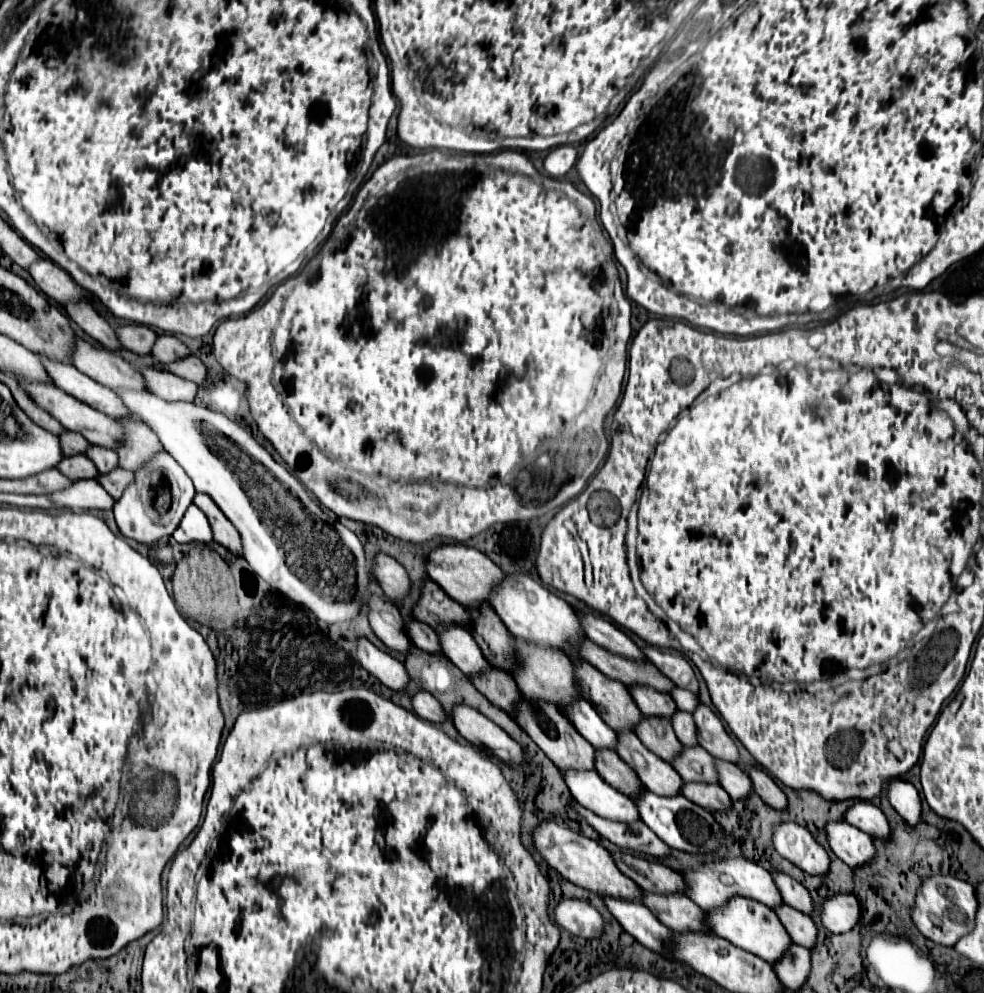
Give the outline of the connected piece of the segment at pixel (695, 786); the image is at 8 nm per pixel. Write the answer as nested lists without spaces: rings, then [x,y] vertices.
[[[685,783],[683,785],[683,795],[709,809],[709,811],[729,811],[733,807],[731,797],[725,793],[725,789],[721,789],[719,785],[701,785],[701,783]]]

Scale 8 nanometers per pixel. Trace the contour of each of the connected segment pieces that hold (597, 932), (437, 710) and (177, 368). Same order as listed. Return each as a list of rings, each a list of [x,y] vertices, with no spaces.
[[[563,899],[555,909],[555,923],[583,939],[599,939],[605,927],[601,913],[579,899]]]
[[[427,691],[417,693],[417,695],[413,695],[411,701],[413,701],[415,713],[421,715],[423,719],[427,719],[427,721],[431,721],[435,725],[439,725],[439,723],[443,723],[447,719],[441,703],[431,693],[427,693]]]
[[[185,357],[185,359],[179,359],[179,361],[175,361],[171,365],[165,365],[165,367],[167,367],[169,373],[175,373],[175,375],[179,375],[183,379],[189,379],[189,381],[195,381],[199,385],[203,385],[209,377],[207,367],[197,357]]]

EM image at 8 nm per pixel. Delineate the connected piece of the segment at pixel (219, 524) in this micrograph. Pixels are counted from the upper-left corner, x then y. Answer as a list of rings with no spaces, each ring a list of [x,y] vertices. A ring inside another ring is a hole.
[[[197,493],[195,495],[195,505],[207,515],[211,529],[215,533],[215,541],[219,545],[223,545],[229,553],[243,557],[241,553],[241,535],[237,533],[237,529],[233,527],[233,523],[229,523],[229,519],[221,513],[221,509],[211,501],[209,495],[205,493]]]

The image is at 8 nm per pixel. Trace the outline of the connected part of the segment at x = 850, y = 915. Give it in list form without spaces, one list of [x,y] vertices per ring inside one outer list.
[[[833,895],[833,897],[829,897],[823,905],[821,919],[831,933],[851,931],[861,919],[861,907],[859,907],[857,897],[853,897],[853,895]]]

